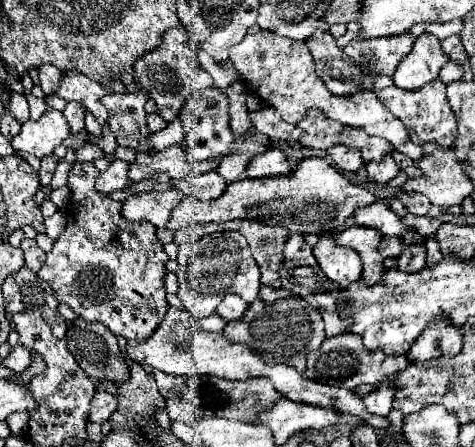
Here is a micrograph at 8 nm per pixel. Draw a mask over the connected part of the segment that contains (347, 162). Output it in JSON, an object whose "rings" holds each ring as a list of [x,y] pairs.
{"rings":[[[337,146],[337,148],[329,148],[327,156],[335,162],[335,166],[343,172],[357,172],[363,166],[363,158],[355,148],[345,148],[345,146]]]}

